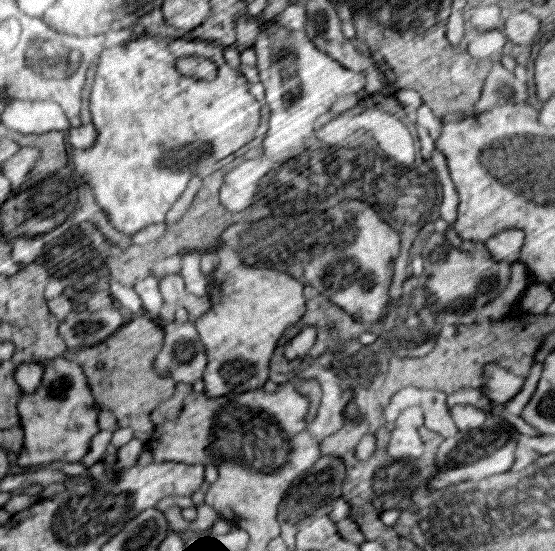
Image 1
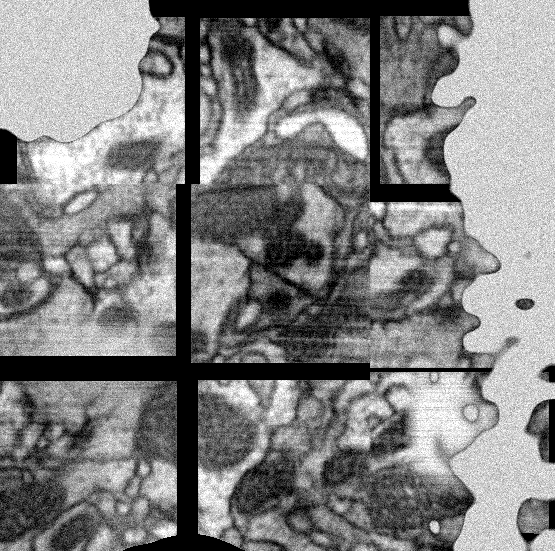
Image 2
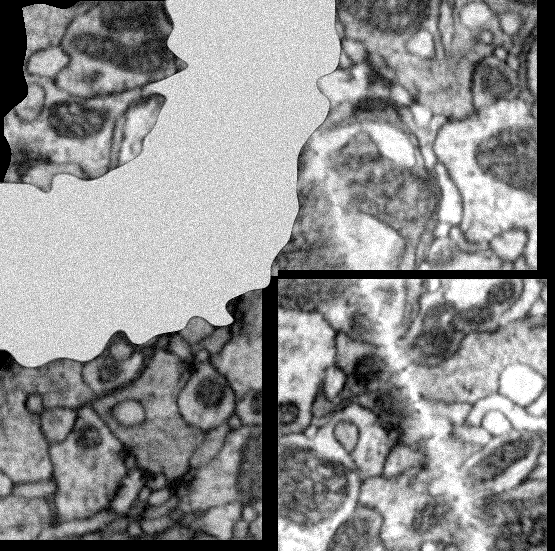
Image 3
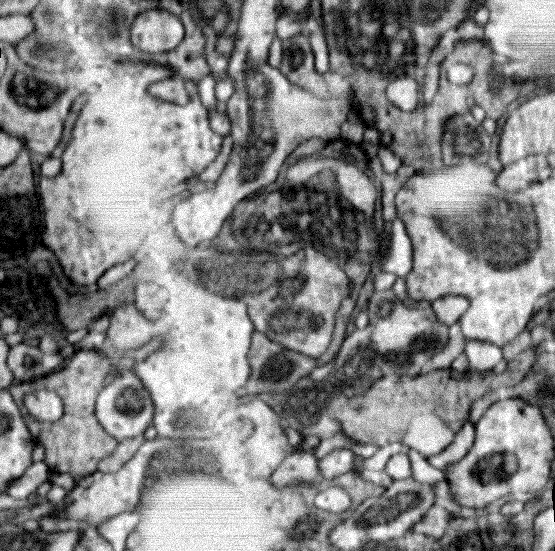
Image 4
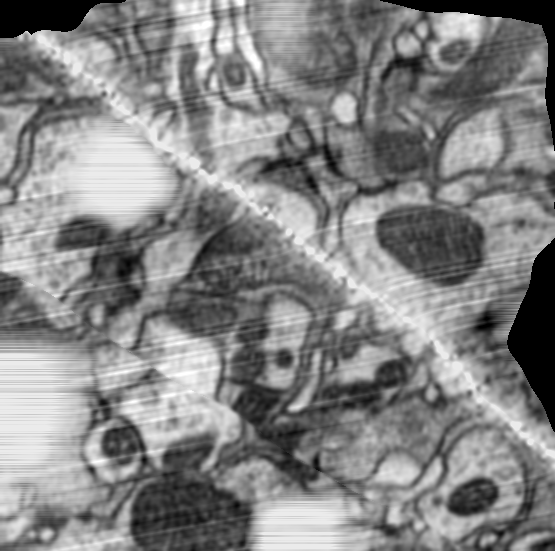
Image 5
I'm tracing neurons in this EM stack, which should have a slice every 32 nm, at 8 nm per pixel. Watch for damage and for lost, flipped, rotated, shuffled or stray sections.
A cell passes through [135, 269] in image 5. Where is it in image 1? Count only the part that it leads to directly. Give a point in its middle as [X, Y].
[346, 252]

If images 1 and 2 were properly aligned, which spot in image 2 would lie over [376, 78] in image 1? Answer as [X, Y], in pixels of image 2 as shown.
[330, 73]

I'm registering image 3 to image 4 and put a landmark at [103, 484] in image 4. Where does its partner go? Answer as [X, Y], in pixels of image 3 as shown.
[199, 480]

